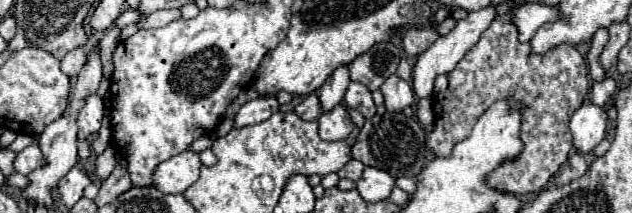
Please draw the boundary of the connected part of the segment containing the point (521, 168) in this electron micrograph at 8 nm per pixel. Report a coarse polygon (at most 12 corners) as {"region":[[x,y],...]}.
{"region":[[508,16],[448,74],[426,148],[438,158],[506,98],[524,148],[486,176],[540,192],[566,162],[588,94],[582,54],[543,55]]}

